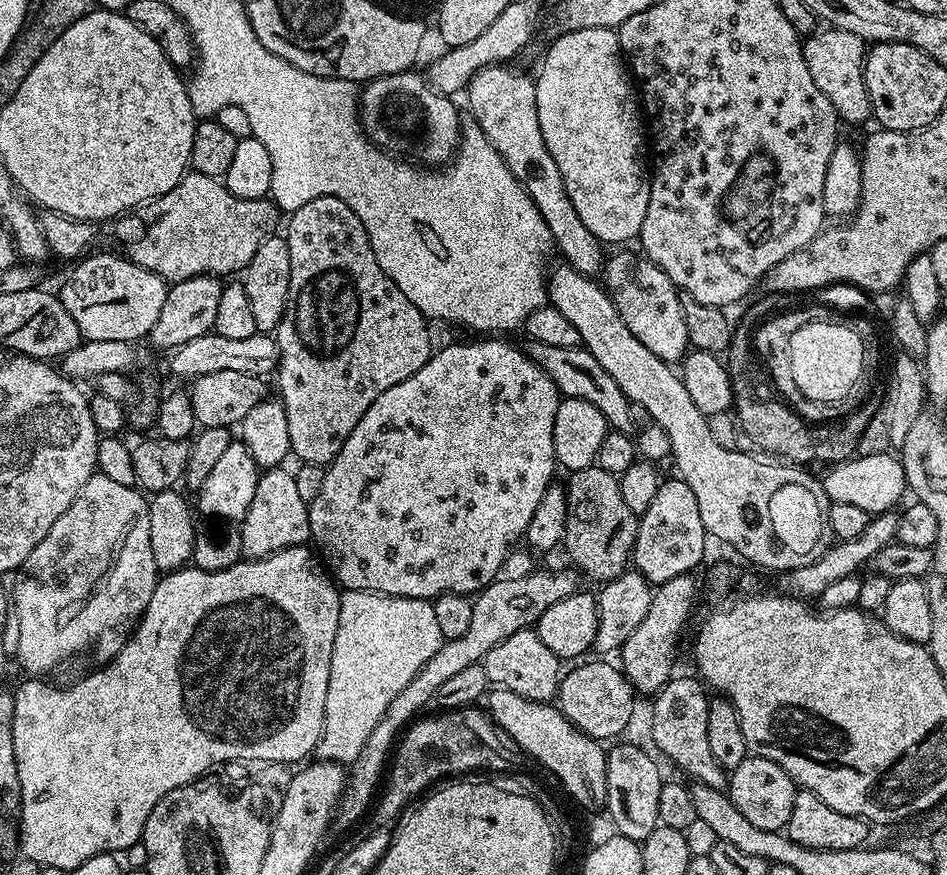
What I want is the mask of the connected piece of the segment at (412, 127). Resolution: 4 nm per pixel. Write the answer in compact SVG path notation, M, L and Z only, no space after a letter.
M409 70L367 81L358 96L358 111L364 135L376 147L396 154L412 148L421 165L443 166L455 156L462 136L462 119L452 103L433 90L421 73L419 76L416 70Z

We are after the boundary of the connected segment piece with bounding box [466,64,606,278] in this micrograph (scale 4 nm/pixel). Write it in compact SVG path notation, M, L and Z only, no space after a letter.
M491 64L478 70L468 83L466 97L471 119L486 134L488 141L497 148L514 178L518 178L530 194L534 206L542 214L546 226L552 231L555 247L560 248L563 259L584 276L599 277L606 252L600 240L576 216L574 202L570 202L566 186L558 174L558 162L550 158L546 138L542 138L542 126L538 126L538 102L536 82L524 72L515 72L504 64Z

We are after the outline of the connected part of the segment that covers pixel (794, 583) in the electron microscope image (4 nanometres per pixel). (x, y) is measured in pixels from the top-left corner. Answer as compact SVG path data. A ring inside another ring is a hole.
M895 511L882 512L873 515L870 526L866 526L866 531L859 538L850 538L833 543L831 548L822 554L814 562L810 562L801 568L794 568L790 572L783 573L779 577L778 585L781 593L797 597L805 602L815 601L826 590L826 586L831 586L833 582L838 582L838 578L857 575L861 570L860 567L867 565L887 544L896 540L896 531L898 530L899 515Z

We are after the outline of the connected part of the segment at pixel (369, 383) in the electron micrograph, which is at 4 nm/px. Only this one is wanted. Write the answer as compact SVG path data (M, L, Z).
M319 196L287 217L286 239L290 246L290 294L286 310L278 322L274 339L280 352L280 363L274 379L280 388L292 392L300 400L283 401L290 426L291 455L305 464L327 466L340 452L344 440L358 426L360 412L328 412L328 388L336 392L368 392L390 390L398 382L410 378L432 356L434 345L428 333L429 321L398 290L395 282L378 266L370 238L354 210L342 198Z

